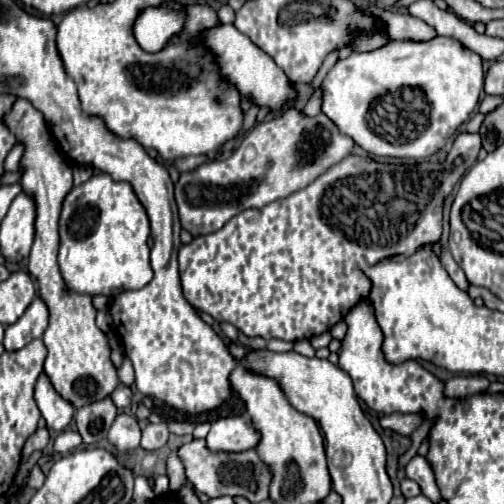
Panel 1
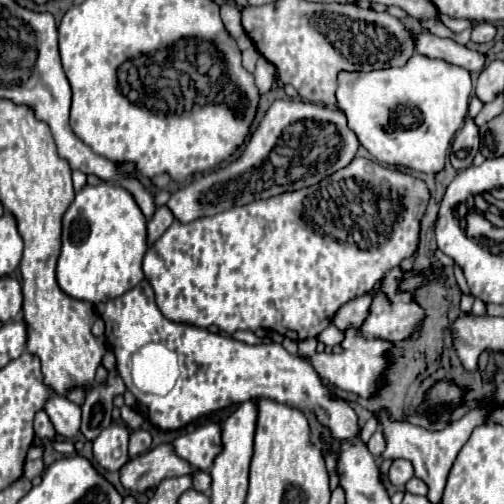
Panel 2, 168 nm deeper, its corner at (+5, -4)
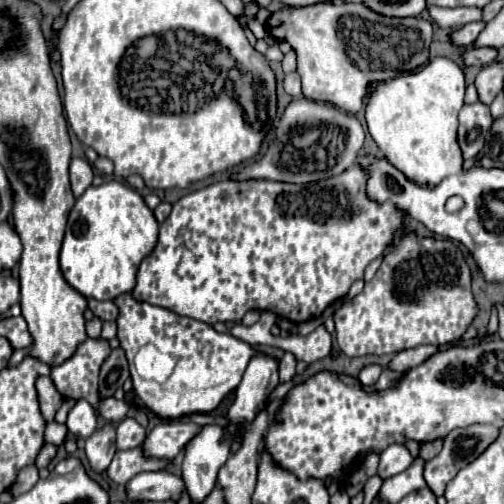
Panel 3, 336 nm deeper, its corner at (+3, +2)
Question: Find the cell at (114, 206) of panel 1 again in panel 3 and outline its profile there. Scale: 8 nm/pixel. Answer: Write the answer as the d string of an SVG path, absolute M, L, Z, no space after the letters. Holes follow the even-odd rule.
M111 180L103 182L101 186L89 186L75 202L67 230L65 230L65 240L61 248L61 270L65 280L81 294L87 298L95 300L115 300L119 294L131 292L133 286L137 284L137 270L141 260L153 250L157 242L157 232L159 224L153 216L153 212L147 208L145 200L127 184Z

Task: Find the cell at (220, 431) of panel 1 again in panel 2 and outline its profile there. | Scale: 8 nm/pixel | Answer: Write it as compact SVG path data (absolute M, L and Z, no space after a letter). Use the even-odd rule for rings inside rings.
M203 424L185 436L177 436L171 444L179 458L199 470L209 470L211 460L219 454L219 424Z

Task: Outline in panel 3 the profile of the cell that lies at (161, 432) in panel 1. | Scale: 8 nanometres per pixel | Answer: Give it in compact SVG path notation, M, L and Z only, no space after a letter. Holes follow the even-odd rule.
M125 418L117 426L117 448L119 450L137 448L137 446L141 446L141 442L145 442L145 434L147 434L147 430L137 420Z

